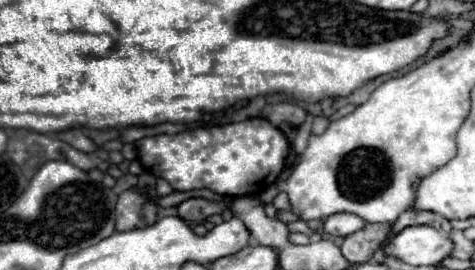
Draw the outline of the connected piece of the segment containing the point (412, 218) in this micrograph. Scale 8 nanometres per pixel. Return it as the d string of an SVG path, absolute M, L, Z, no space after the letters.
M407 210L399 216L399 220L393 224L393 234L401 232L407 226L421 226L421 224L433 224L435 214L433 212L419 212L419 210Z

